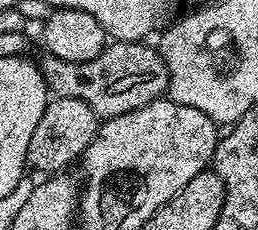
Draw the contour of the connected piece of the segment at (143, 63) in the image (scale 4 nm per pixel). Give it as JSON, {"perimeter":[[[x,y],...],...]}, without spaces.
{"perimeter":[[[111,40],[96,59],[87,61],[56,59],[56,55],[43,52],[40,68],[46,88],[54,97],[84,99],[100,119],[136,111],[159,100],[168,87],[168,67],[162,54],[153,44],[146,44],[150,43]]]}

